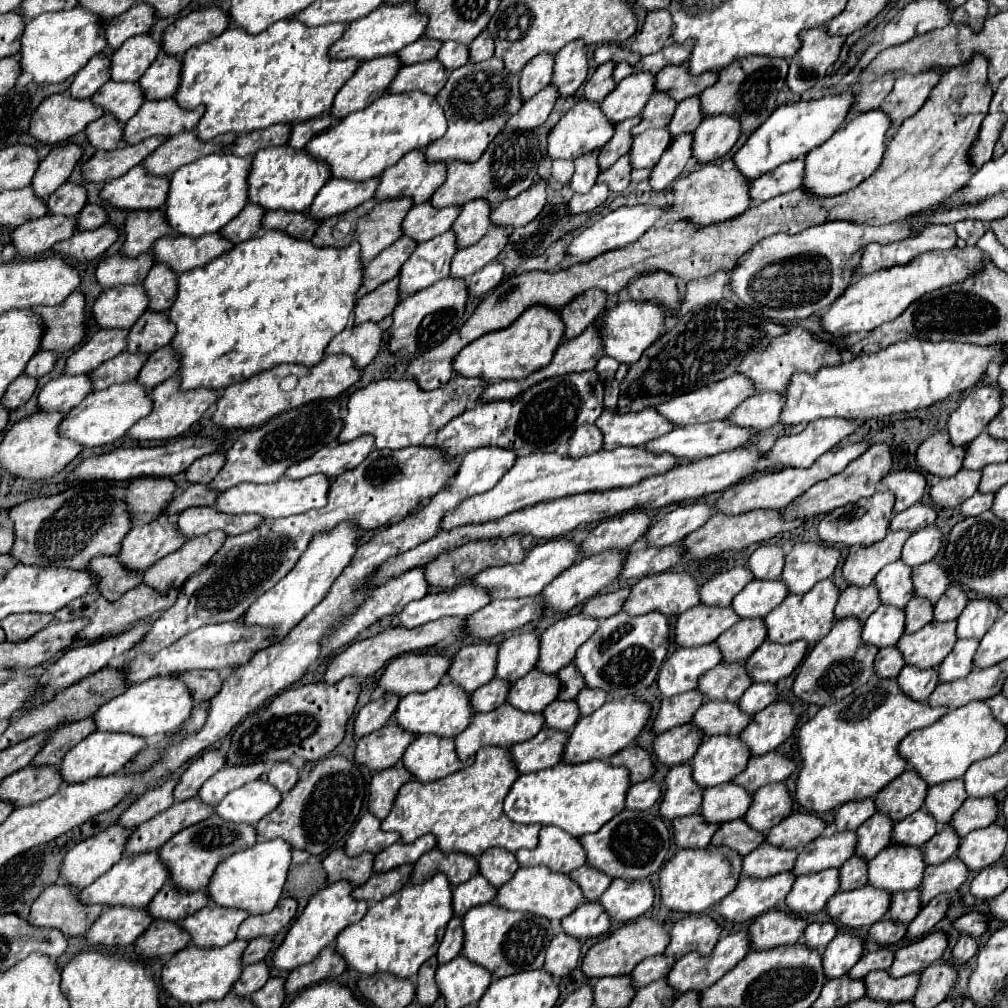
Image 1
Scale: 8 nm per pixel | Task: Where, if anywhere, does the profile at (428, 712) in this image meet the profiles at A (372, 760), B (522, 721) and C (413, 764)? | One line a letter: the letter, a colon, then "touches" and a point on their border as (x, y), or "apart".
A: touches (404, 728)
B: touches (467, 727)
C: touches (436, 735)

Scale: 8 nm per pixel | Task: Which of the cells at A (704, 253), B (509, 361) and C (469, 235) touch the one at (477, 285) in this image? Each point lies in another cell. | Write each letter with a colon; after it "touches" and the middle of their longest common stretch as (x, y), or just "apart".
A: touches (496, 286)
B: apart
C: apart

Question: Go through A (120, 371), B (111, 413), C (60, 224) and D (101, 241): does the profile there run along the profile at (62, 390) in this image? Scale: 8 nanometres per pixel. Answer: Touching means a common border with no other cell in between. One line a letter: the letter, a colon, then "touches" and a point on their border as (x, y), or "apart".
A: touches (91, 382)
B: touches (79, 403)
C: apart
D: apart

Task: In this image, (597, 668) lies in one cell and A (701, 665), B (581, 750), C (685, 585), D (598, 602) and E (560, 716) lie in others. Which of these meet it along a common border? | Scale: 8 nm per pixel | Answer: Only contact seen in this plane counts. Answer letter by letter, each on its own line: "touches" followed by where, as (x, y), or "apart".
A: touches (660, 666)
B: touches (622, 699)
C: touches (647, 613)
D: touches (611, 615)
E: apart

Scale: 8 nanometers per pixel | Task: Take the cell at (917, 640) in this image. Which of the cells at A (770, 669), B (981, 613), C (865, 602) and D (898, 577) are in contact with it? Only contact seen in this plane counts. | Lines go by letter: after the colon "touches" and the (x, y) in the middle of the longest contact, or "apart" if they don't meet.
A: apart
B: touches (955, 629)
C: apart
D: apart

